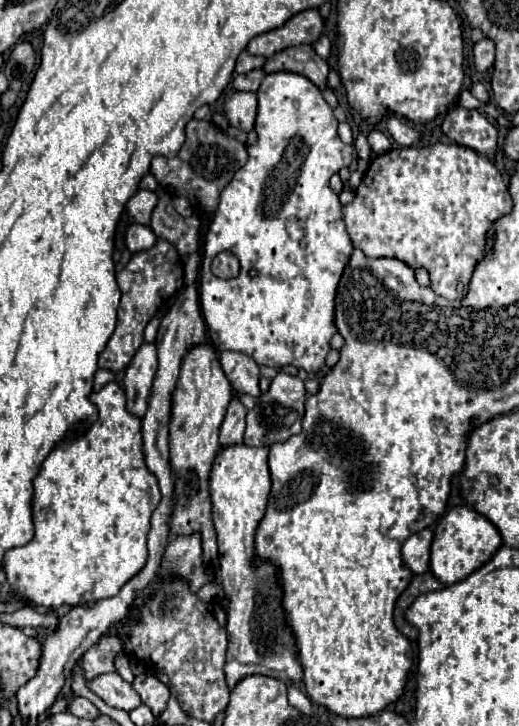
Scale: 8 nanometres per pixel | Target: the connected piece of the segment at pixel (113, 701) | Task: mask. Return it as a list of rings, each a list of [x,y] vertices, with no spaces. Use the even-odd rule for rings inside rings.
[[[117,672],[111,674],[99,674],[93,680],[85,680],[91,692],[95,692],[105,704],[121,710],[133,710],[141,704],[141,698],[137,698],[137,692],[129,682],[125,682]]]

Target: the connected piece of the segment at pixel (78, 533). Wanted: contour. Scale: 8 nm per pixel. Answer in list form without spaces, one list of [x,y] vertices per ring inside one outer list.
[[[109,382],[105,384],[99,392],[91,392],[89,400],[97,406],[99,416],[97,420],[83,432],[71,432],[67,438],[63,438],[53,452],[47,456],[47,460],[41,466],[41,472],[35,478],[35,494],[33,494],[33,524],[35,524],[35,536],[31,542],[27,542],[25,546],[17,546],[5,552],[3,558],[3,566],[9,578],[9,584],[13,586],[13,590],[17,590],[19,596],[25,596],[29,602],[33,604],[41,604],[45,608],[59,608],[61,604],[85,604],[87,600],[101,600],[101,598],[111,598],[117,596],[119,590],[141,572],[141,568],[147,562],[147,532],[149,532],[149,520],[153,510],[159,506],[161,500],[161,492],[157,490],[157,478],[153,472],[149,472],[147,464],[145,464],[145,454],[143,454],[143,438],[141,438],[141,418],[127,412],[127,398],[125,398],[125,390],[117,384],[117,382]]]

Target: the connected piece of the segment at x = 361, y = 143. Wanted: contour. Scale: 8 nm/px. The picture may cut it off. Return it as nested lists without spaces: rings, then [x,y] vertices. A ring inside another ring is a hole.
[[[359,132],[357,134],[357,138],[355,138],[355,150],[357,150],[357,154],[361,156],[361,158],[365,158],[365,160],[369,160],[369,152],[371,152],[371,148],[369,148],[369,142],[367,142],[367,136],[363,134],[363,132]]]

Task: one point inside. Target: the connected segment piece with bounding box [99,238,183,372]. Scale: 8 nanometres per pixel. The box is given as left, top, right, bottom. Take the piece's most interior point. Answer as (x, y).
(151, 276)

